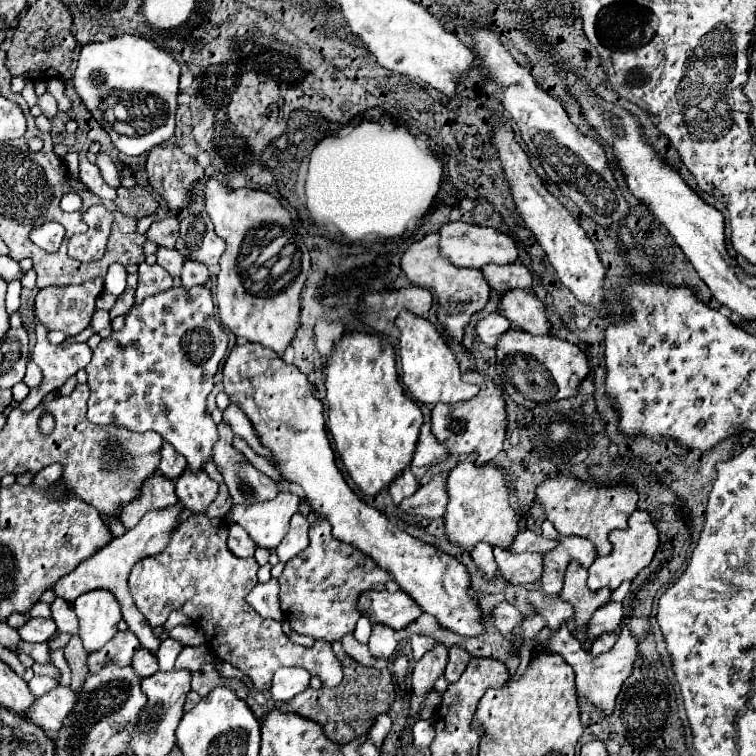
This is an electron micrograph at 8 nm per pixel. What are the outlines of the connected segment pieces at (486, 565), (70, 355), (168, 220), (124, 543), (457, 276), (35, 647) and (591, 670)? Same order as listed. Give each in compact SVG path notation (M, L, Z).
M487 543L475 545L475 551L471 551L471 557L473 557L475 565L477 565L487 577L495 577L495 575L497 575L497 567L495 567L493 547L491 547L491 545L487 545Z
M35 319L37 345L33 351L33 361L43 371L43 383L37 391L31 391L25 401L19 403L19 409L29 411L43 399L45 393L59 389L69 377L73 377L79 369L85 369L91 361L91 349L87 343L71 343L71 345L53 345L47 339L47 327Z
M169 215L163 221L155 221L145 237L155 241L157 245L165 245L169 249L175 249L177 235L179 235L179 219L177 219L177 215Z
M175 505L175 507L169 507L169 509L165 509L165 511L151 511L151 513L147 513L147 515L141 519L141 523L135 525L133 529L129 529L123 537L117 537L113 543L109 543L107 547L99 549L93 557L89 557L89 559L83 561L81 565L77 565L75 571L71 571L69 575L61 577L61 579L55 583L53 591L57 593L57 597L65 599L67 603L73 603L79 595L83 595L83 593L87 593L87 591L93 591L93 589L111 591L111 593L115 595L119 607L121 607L121 613L123 613L123 619L125 619L127 627L137 635L137 639L141 641L141 645L143 645L145 649L149 649L151 653L157 653L161 641L155 637L153 629L149 627L149 623L143 619L143 615L141 615L139 609L135 607L135 603L133 603L133 599L131 599L131 595L129 595L127 575L129 575L129 571L133 569L133 565L135 565L139 559L143 559L143 557L153 557L153 555L161 553L161 551L169 545L175 527L179 527L179 523L181 523L181 519L179 519L181 511L183 511L183 507L181 507L181 505Z
M431 233L425 239L413 243L401 259L401 269L413 285L425 287L437 297L439 323L443 323L447 327L447 331L453 335L453 341L461 343L467 323L471 321L471 317L475 313L479 313L487 305L489 295L491 295L491 287L489 287L483 271L481 269L463 269L463 267L455 267L453 263L447 263L447 257L443 257L439 253L439 233Z
M19 643L19 647L15 649L15 653L27 653L31 655L37 663L51 663L49 661L49 645L47 643Z
M561 627L559 631L549 631L549 629L543 629L539 635L537 635L537 649L535 653L539 651L539 647L543 645L543 649L547 651L553 651L553 653L559 653L575 671L575 677L577 677L577 691L579 691L579 697L591 701L595 707L599 707L605 715L603 719L603 725L607 727L607 721L609 721L609 715L615 707L615 699L623 687L623 681L631 675L633 671L633 665L635 661L639 659L639 651L637 651L637 641L635 637L631 635L631 629L623 629L621 635L619 635L619 641L615 643L615 647L609 651L609 653L603 653L599 657L593 657L589 651L585 651L581 647L581 643L577 641L577 637L573 637L573 633L569 631L569 627Z

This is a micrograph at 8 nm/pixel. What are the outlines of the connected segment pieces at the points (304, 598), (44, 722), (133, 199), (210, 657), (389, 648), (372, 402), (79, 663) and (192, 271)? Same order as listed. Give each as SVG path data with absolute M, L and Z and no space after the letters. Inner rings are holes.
M319 519L309 529L309 547L287 561L279 577L281 611L293 631L309 637L319 635L313 639L327 637L325 641L333 643L335 639L339 641L343 635L353 633L355 623L361 617L357 609L359 595L369 589L383 591L389 581L391 575L385 569L373 563L373 559L357 547L335 539L327 519Z
M57 685L55 689L37 697L35 707L31 707L31 711L27 711L27 719L31 723L35 723L37 727L41 727L50 739L54 739L54 735L57 735L59 727L61 727L61 721L73 709L75 697L77 695L69 687Z
M135 185L131 189L125 189L125 187L119 187L117 189L117 199L115 199L115 205L117 209L123 213L123 215L131 215L135 219L141 219L145 215L151 215L157 211L159 203L157 199L141 185Z
M207 645L185 647L185 649L181 651L181 655L177 657L175 667L177 667L177 669L189 667L191 671L199 671L205 663L213 663L213 661L215 661L215 655L213 655L213 651L211 651Z
M379 623L373 625L373 633L369 639L369 651L377 659L389 659L397 649L397 635L391 627L383 627Z
M345 331L325 361L329 431L351 479L365 495L377 495L411 463L423 415L399 385L389 339Z
M73 635L71 641L65 645L65 659L71 669L71 689L77 691L83 685L83 679L89 675L87 671L87 651L79 639L79 635Z
M195 261L183 263L183 271L181 271L181 285L183 287L203 285L207 279L209 279L207 265L201 265L201 263L195 263Z

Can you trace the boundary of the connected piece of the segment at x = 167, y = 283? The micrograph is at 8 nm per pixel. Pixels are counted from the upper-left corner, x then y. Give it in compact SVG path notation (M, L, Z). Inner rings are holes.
M145 261L139 263L139 287L135 295L135 303L141 303L145 297L161 293L165 289L171 289L175 285L175 279L163 267L159 265L147 265Z

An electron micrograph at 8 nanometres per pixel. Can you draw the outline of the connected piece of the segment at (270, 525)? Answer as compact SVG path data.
M279 493L271 501L247 505L233 505L229 511L231 523L241 525L249 537L265 549L275 549L289 531L291 515L299 513L301 499L293 493Z

